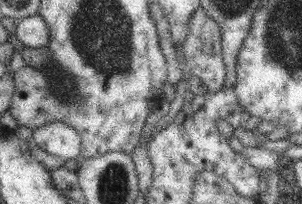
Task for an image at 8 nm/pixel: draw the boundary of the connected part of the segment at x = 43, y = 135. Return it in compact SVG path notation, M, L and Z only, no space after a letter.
M56 121L34 130L37 145L50 155L58 155L64 160L80 159L84 153L84 138L70 123Z

